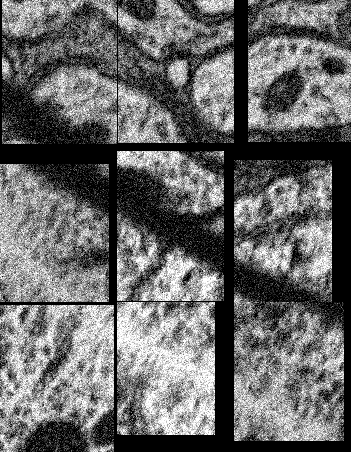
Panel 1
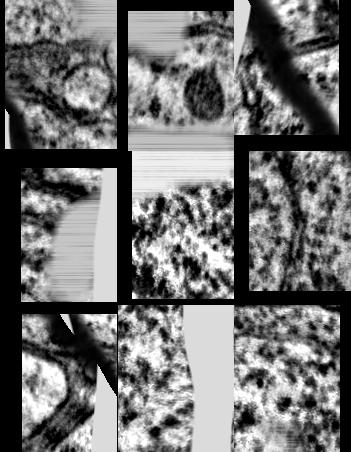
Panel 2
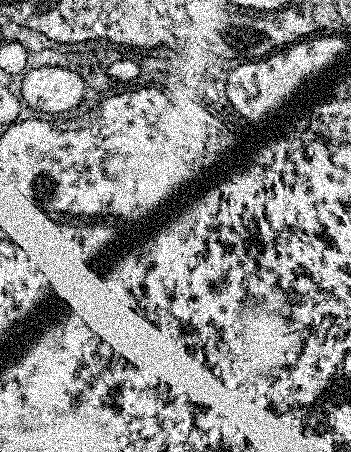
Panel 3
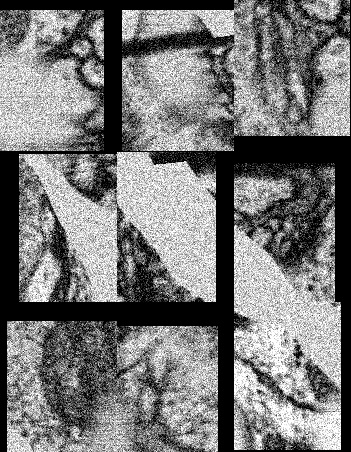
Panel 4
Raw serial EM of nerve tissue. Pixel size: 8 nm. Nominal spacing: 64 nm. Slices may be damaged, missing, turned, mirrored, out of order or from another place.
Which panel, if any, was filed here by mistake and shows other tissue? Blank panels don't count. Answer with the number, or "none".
4

